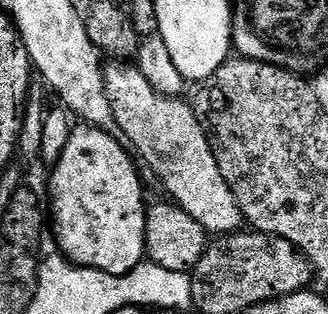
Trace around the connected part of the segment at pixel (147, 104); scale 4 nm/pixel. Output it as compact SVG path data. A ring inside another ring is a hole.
M112 61L104 67L106 97L112 102L112 112L119 132L136 149L135 154L152 166L152 171L164 182L171 202L177 203L198 225L219 237L241 230L240 206L214 157L202 125L183 98L156 91L139 67L128 61Z

